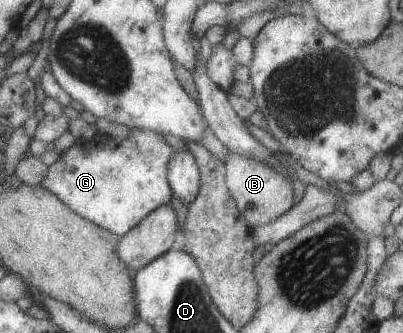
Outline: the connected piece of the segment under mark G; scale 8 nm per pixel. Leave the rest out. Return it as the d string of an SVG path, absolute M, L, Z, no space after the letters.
M147 129L131 130L126 139L97 136L95 140L77 141L71 150L65 151L49 167L42 185L64 200L75 212L95 224L117 233L120 237L131 232L146 216L173 200L172 184L169 182L169 163L175 148L165 142L164 135Z

